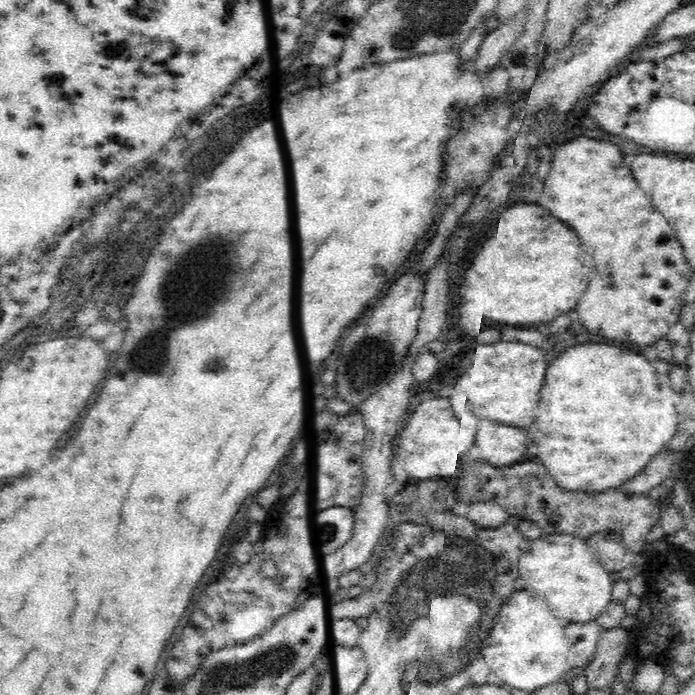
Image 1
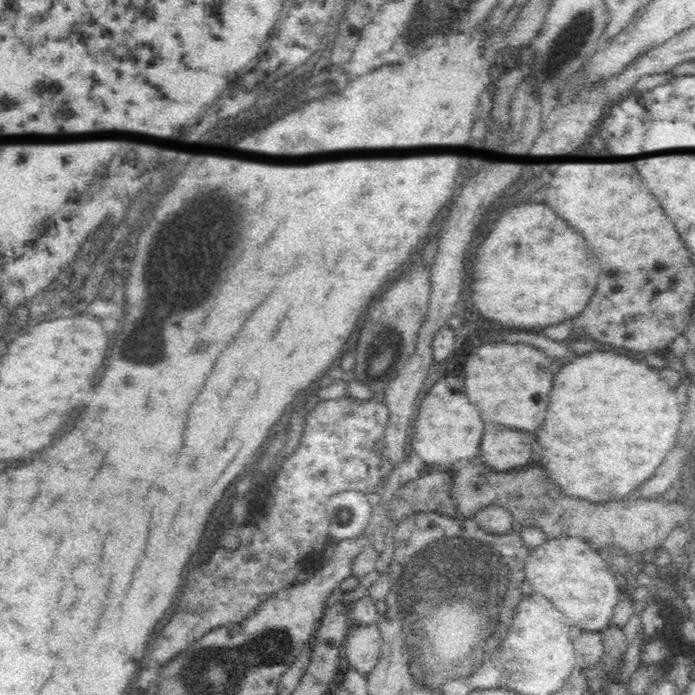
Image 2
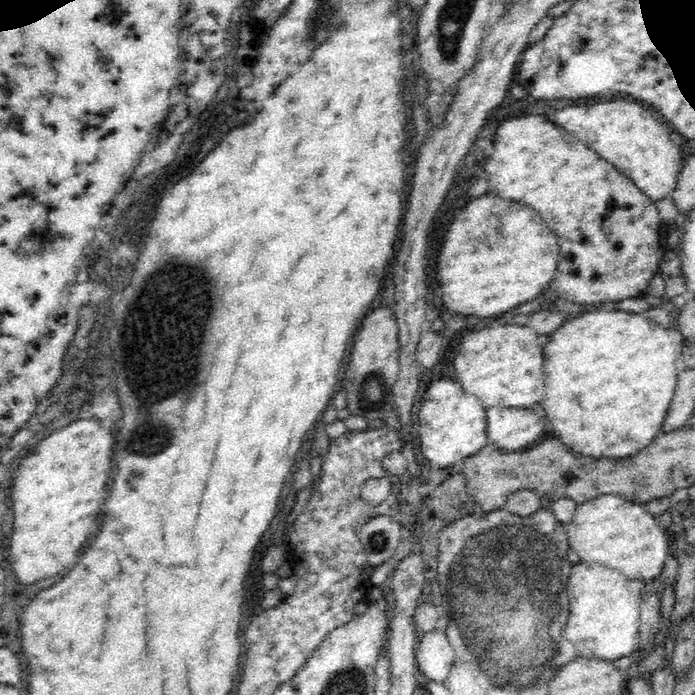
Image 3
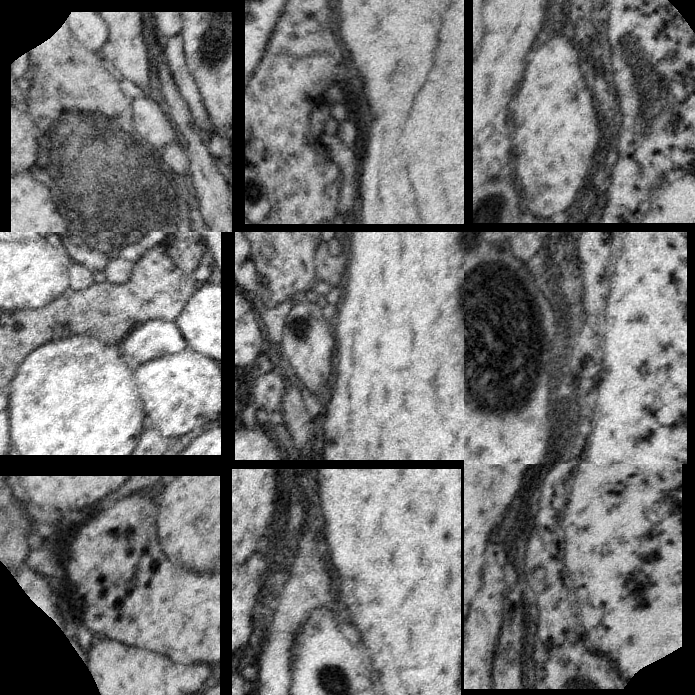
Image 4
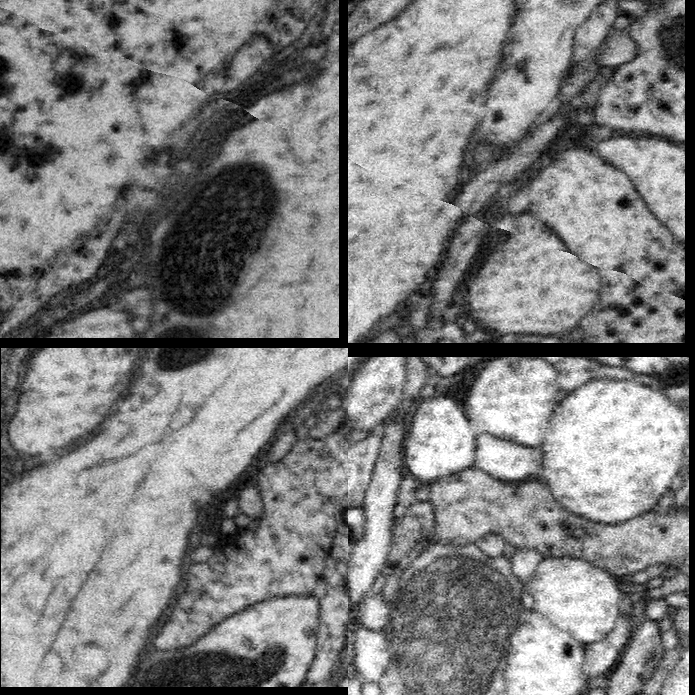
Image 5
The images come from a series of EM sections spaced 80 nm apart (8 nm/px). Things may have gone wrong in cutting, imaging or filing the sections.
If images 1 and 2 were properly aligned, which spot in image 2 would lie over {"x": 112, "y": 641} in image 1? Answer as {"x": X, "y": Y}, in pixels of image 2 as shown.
{"x": 102, "y": 627}

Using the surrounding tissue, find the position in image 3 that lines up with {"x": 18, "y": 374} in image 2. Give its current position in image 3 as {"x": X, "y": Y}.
{"x": 28, "y": 496}

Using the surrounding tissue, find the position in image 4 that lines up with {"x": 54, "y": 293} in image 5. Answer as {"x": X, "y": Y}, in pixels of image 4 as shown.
{"x": 608, "y": 197}

